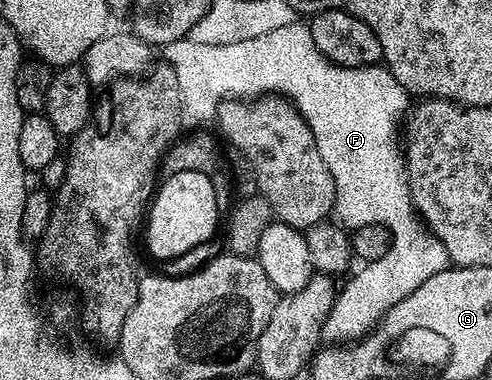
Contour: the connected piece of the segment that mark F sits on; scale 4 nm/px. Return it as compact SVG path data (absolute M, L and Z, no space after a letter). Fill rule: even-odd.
M301 23L279 27L277 31L268 31L268 35L256 35L256 39L243 39L241 43L192 43L189 36L185 36L168 43L164 53L165 64L176 75L176 83L182 92L182 108L189 116L191 113L194 117L213 118L219 105L227 99L281 95L293 101L308 123L320 155L334 180L334 213L337 220L350 231L365 225L383 225L389 229L394 242L388 255L384 255L384 259L363 264L362 270L343 289L341 286L322 328L322 341L327 346L342 347L361 341L377 327L389 309L396 307L400 299L408 299L408 295L412 295L412 291L416 291L416 287L427 280L426 241L430 241L434 234L414 208L414 198L410 195L410 174L406 172L406 159L400 148L400 126L408 113L406 89L381 64L340 67L332 63L318 50L316 43L312 43L309 28Z

